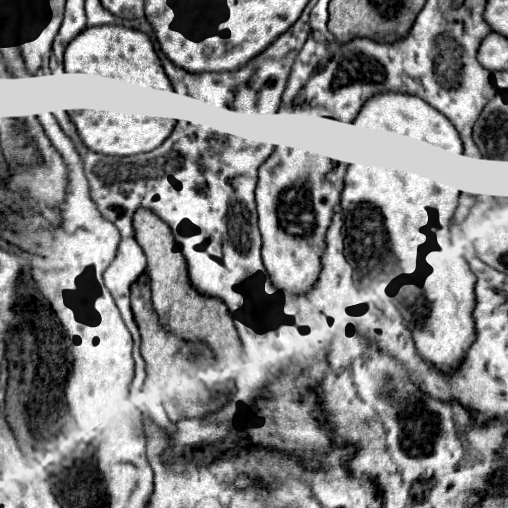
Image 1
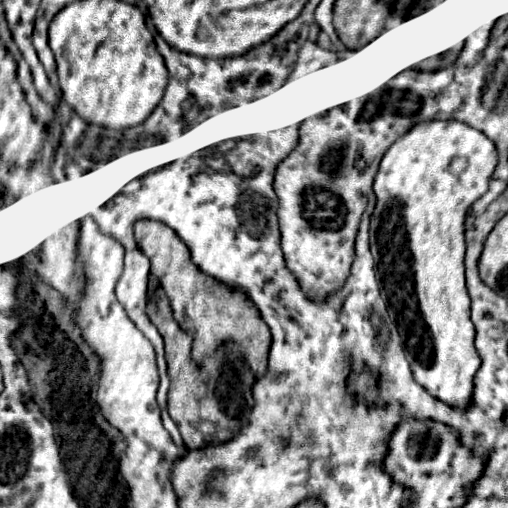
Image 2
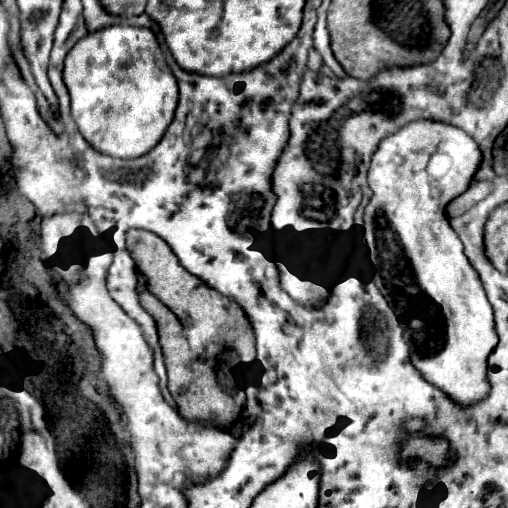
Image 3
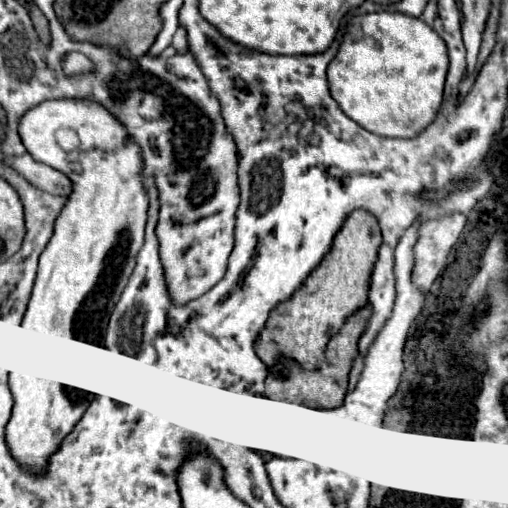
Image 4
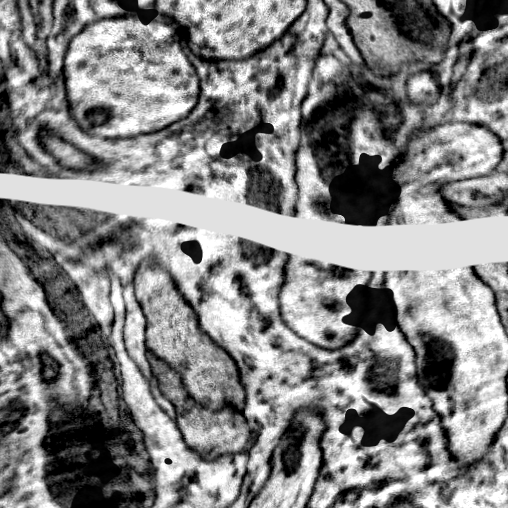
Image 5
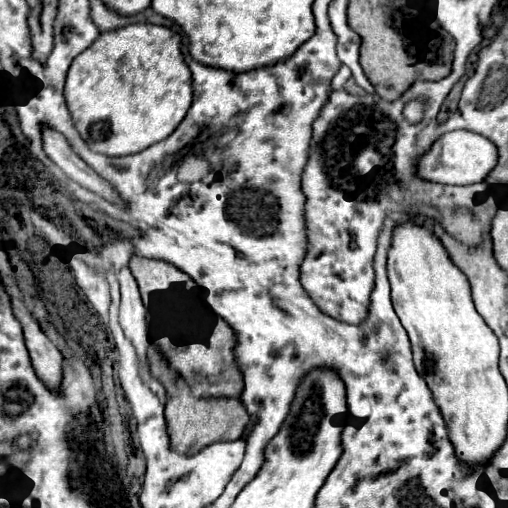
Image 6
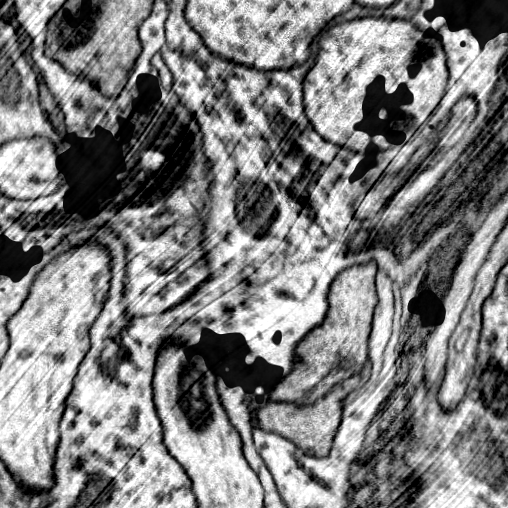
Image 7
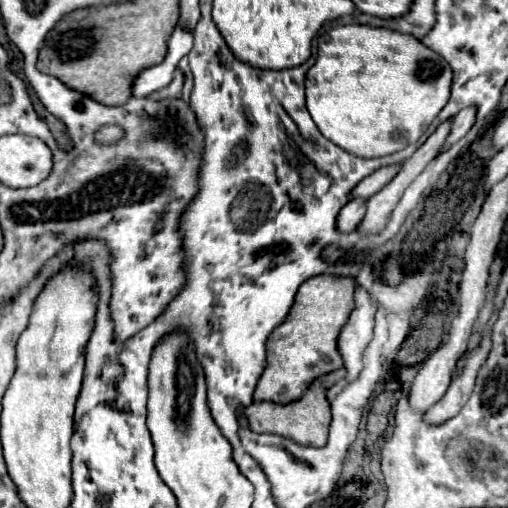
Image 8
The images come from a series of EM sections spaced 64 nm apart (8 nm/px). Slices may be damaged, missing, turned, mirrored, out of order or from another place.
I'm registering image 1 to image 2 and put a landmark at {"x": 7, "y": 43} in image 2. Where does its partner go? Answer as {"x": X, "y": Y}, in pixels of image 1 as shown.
{"x": 26, "y": 68}

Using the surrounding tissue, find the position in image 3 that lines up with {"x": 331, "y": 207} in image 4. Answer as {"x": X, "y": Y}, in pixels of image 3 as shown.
{"x": 175, "y": 237}

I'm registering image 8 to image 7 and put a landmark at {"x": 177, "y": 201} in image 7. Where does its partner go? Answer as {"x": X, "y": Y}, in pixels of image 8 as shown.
{"x": 176, "y": 203}

